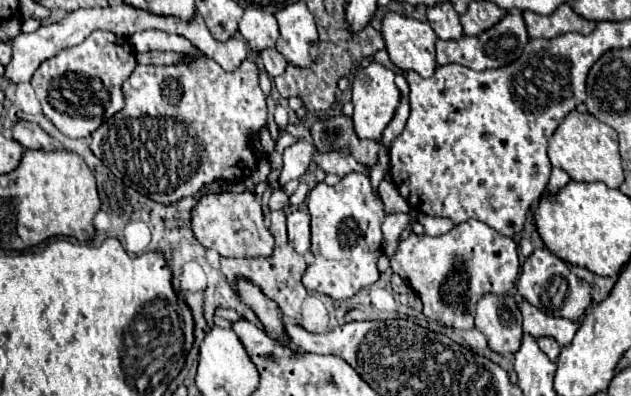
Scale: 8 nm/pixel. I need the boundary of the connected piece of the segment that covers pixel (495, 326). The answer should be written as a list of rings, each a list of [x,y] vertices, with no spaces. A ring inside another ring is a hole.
[[[488,294],[478,302],[476,308],[476,328],[486,336],[488,346],[496,354],[516,354],[522,346],[522,326],[520,326],[520,310],[514,296],[494,296]]]

